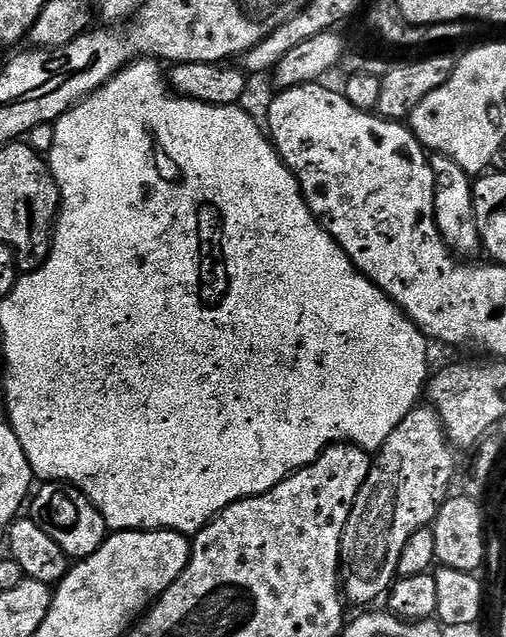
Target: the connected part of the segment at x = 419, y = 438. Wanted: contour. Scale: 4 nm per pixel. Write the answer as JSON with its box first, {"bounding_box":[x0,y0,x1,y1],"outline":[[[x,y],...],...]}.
{"bounding_box":[341,404,453,608],"outline":[[[421,404],[414,408],[404,420],[387,436],[387,440],[376,451],[369,467],[369,475],[355,496],[351,516],[347,516],[347,528],[343,528],[341,541],[341,589],[350,603],[358,602],[365,608],[368,602],[376,598],[384,599],[399,575],[399,556],[407,545],[407,540],[415,532],[432,527],[441,506],[450,497],[449,485],[453,482],[453,453],[449,437],[445,435],[445,425],[437,411],[428,405]]]}

